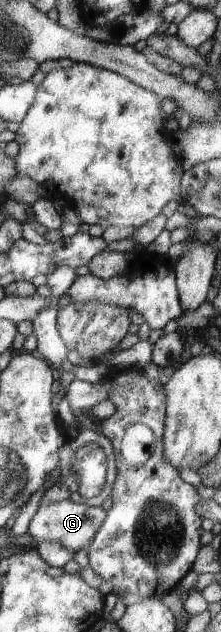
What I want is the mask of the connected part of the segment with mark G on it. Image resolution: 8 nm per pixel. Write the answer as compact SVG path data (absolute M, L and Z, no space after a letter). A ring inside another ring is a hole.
M69 499L63 502L50 502L50 504L46 502L46 504L40 504L38 511L34 513L27 534L33 538L35 545L42 542L58 542L70 548L72 552L78 552L78 550L88 552L96 532L100 530L106 518L107 511L103 507L90 507Z

